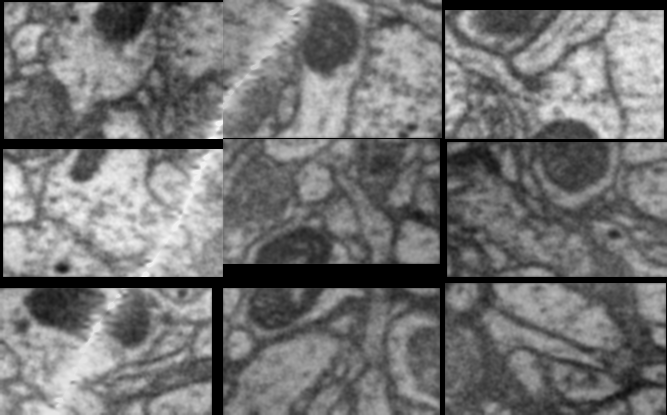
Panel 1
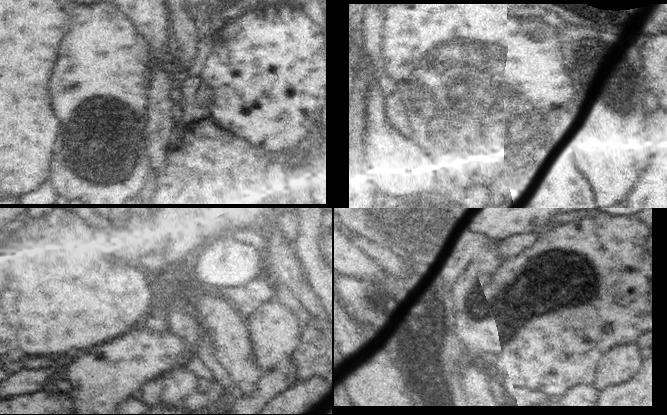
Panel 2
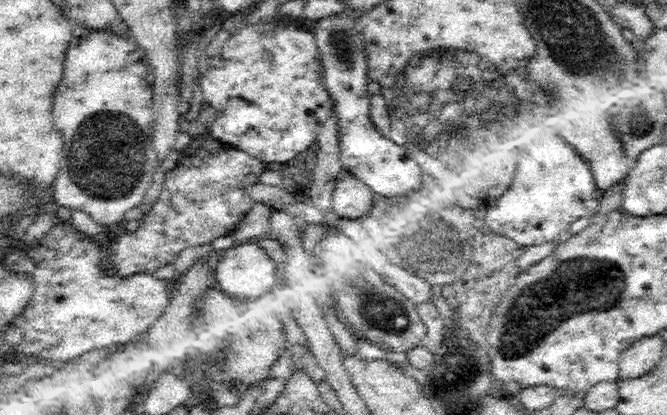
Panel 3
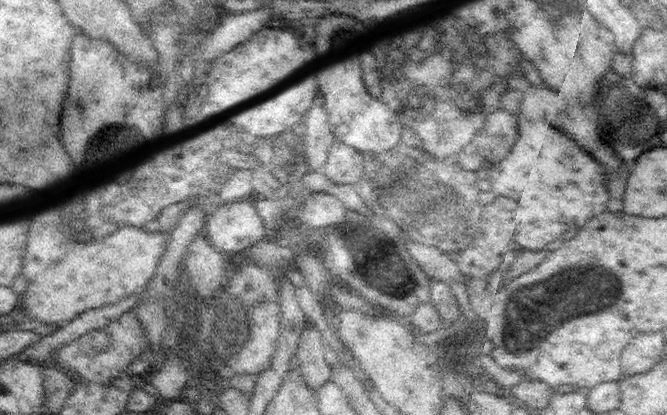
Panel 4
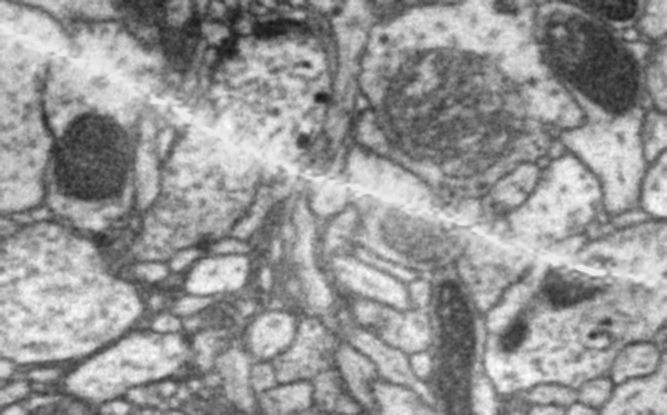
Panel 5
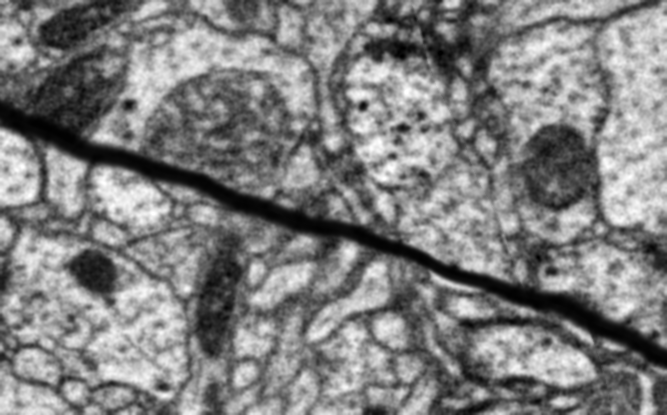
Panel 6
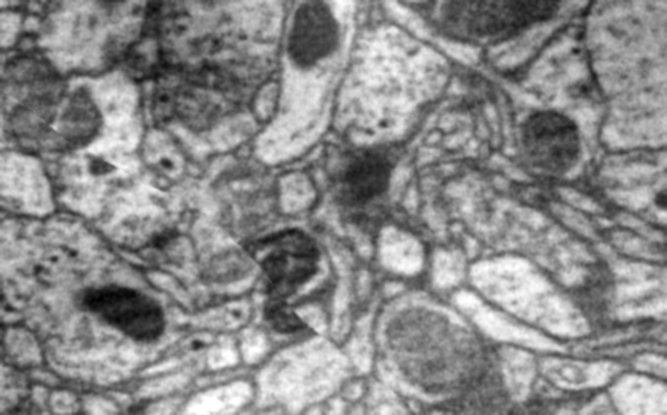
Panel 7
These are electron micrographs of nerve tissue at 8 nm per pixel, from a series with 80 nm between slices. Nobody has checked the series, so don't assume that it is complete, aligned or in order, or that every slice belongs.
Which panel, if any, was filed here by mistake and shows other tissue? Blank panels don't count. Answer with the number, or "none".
none

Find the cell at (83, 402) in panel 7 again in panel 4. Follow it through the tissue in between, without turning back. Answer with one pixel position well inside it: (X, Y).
(562, 408)

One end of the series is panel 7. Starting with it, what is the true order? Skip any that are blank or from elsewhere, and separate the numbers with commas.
7, 1, 4, 3, 2, 5, 6

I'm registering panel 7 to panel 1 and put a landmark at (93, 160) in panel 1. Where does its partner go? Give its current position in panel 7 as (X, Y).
(81, 132)

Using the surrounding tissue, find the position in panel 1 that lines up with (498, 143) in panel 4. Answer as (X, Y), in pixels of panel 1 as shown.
(164, 194)

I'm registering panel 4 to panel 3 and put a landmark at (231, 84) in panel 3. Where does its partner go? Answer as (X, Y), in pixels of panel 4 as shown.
(234, 88)

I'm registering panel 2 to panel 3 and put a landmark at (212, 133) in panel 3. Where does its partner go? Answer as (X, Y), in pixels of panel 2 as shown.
(210, 120)

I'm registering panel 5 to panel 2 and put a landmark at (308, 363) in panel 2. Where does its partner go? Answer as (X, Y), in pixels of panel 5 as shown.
(295, 362)

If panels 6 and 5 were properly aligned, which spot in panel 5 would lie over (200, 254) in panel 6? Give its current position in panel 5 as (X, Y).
(473, 263)

